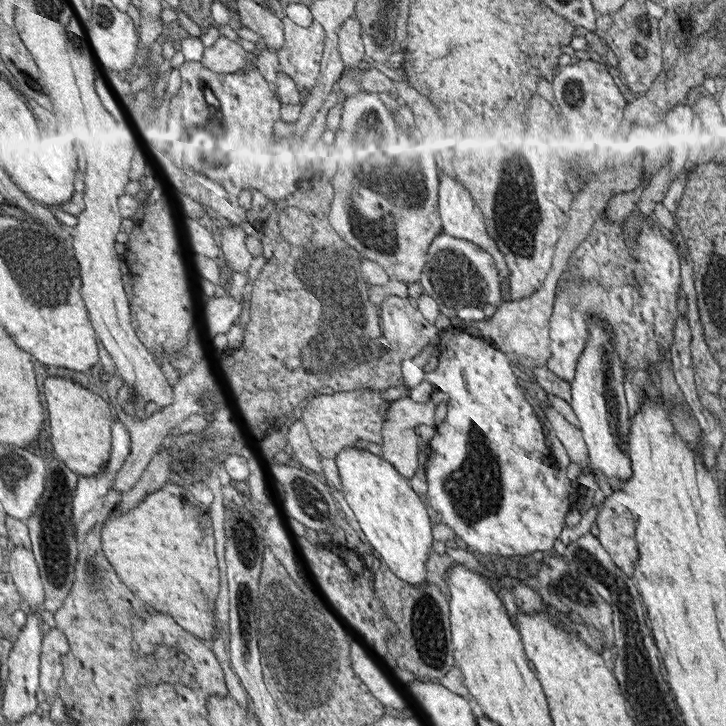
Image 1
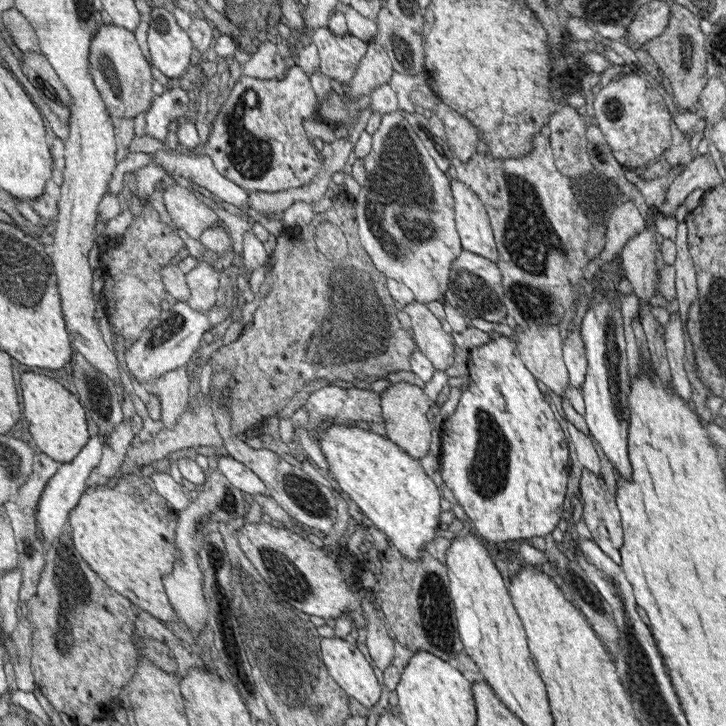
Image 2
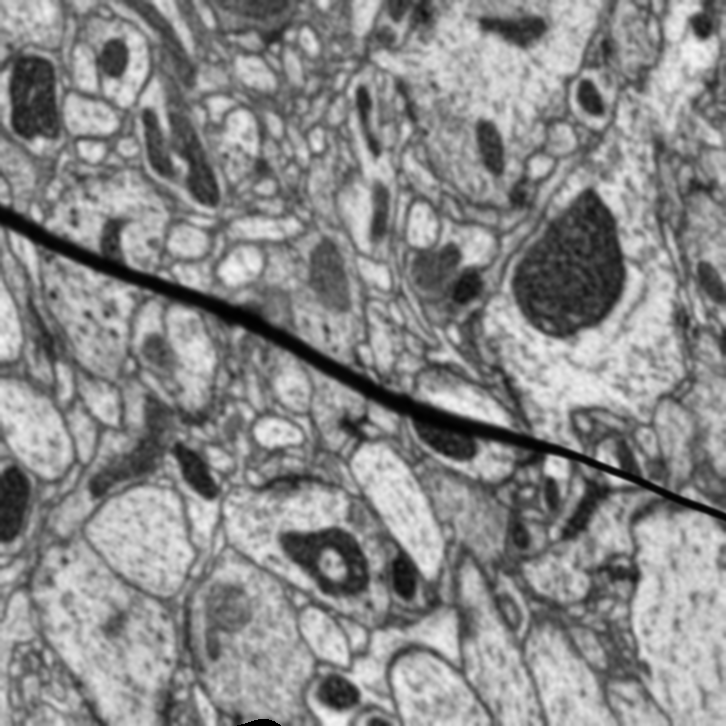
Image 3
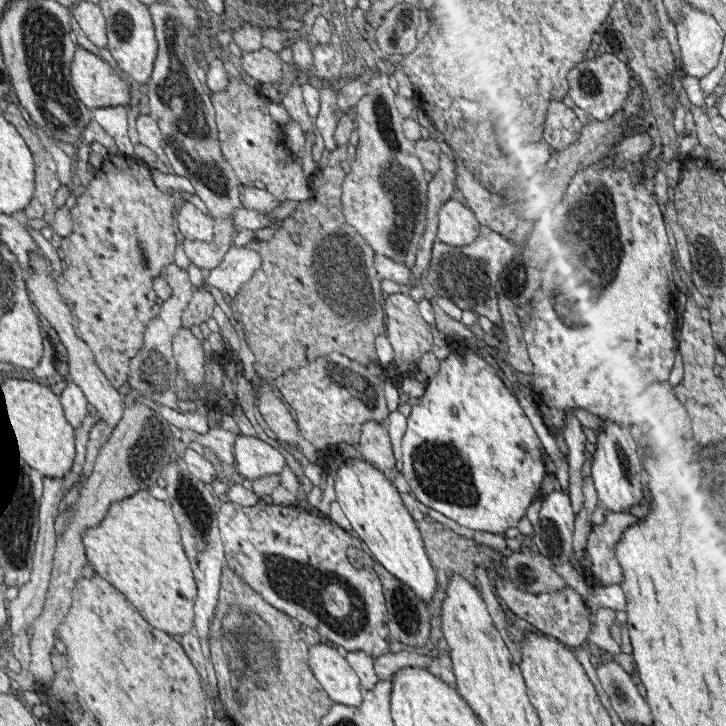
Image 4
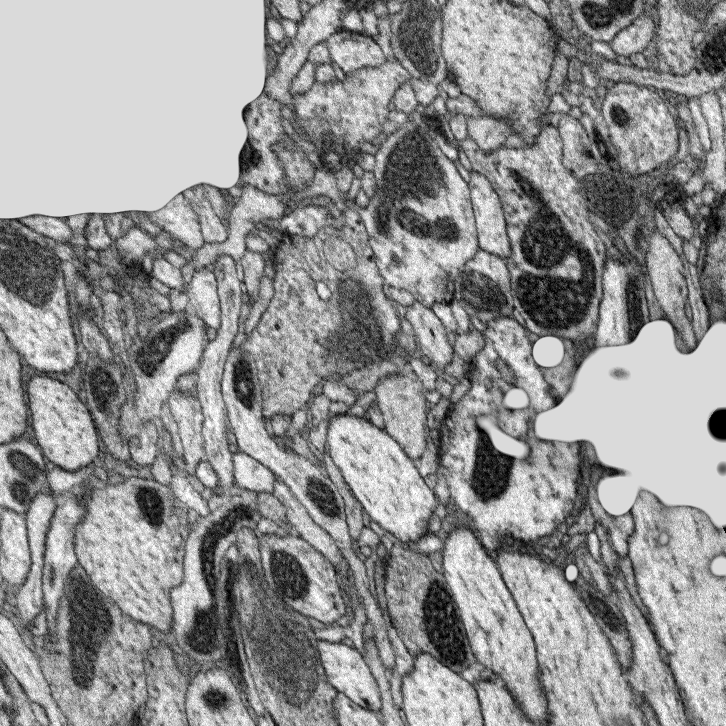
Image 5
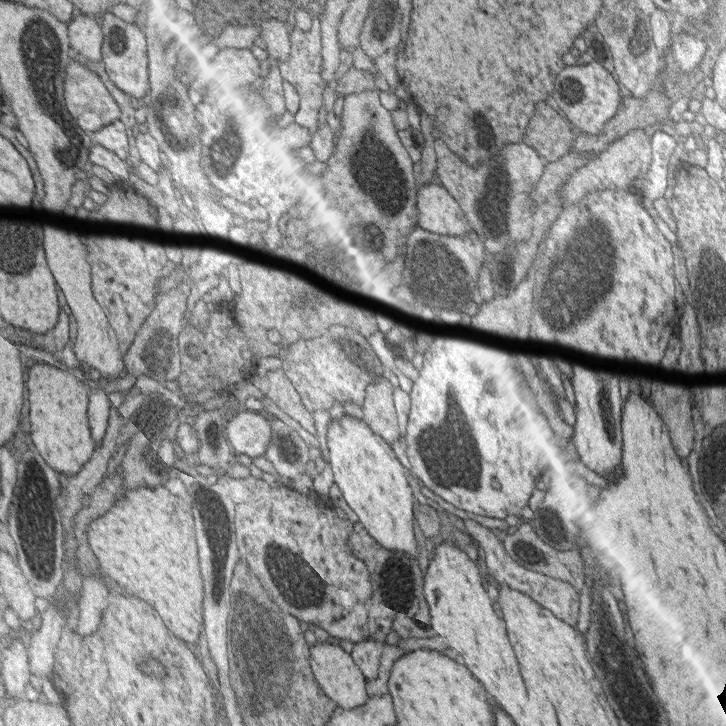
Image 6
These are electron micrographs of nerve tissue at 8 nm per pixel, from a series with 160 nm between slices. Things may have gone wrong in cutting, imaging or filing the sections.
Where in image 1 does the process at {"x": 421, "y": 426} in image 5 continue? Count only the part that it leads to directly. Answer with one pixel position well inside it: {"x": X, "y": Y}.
{"x": 401, "y": 444}

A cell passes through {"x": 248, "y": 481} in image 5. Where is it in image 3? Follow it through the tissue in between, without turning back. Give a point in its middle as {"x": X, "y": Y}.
{"x": 272, "y": 433}

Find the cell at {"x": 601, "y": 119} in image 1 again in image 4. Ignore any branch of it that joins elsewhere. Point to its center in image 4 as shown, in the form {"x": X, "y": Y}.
{"x": 600, "y": 86}

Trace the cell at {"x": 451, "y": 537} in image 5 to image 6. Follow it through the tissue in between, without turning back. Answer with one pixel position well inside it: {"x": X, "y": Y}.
{"x": 465, "y": 629}

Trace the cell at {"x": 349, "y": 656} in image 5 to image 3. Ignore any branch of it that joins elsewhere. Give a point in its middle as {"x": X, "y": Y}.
{"x": 325, "y": 637}

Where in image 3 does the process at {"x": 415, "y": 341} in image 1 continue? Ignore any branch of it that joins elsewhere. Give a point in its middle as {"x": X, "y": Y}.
{"x": 387, "y": 341}

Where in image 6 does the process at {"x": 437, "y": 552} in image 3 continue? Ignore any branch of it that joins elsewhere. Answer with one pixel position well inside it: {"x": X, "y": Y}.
{"x": 371, "y": 476}

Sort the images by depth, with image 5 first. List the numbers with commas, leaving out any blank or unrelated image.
5, 2, 1, 6, 4, 3

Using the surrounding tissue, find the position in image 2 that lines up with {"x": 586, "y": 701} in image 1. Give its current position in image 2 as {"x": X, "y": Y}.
{"x": 578, "y": 688}

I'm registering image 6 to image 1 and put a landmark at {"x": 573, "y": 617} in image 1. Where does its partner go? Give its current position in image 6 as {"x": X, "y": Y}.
{"x": 550, "y": 584}

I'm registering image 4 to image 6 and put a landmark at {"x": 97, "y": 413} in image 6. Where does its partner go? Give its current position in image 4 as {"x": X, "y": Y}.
{"x": 83, "y": 423}

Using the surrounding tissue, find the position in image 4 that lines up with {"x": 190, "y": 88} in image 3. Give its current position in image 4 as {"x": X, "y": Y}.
{"x": 196, "y": 69}

